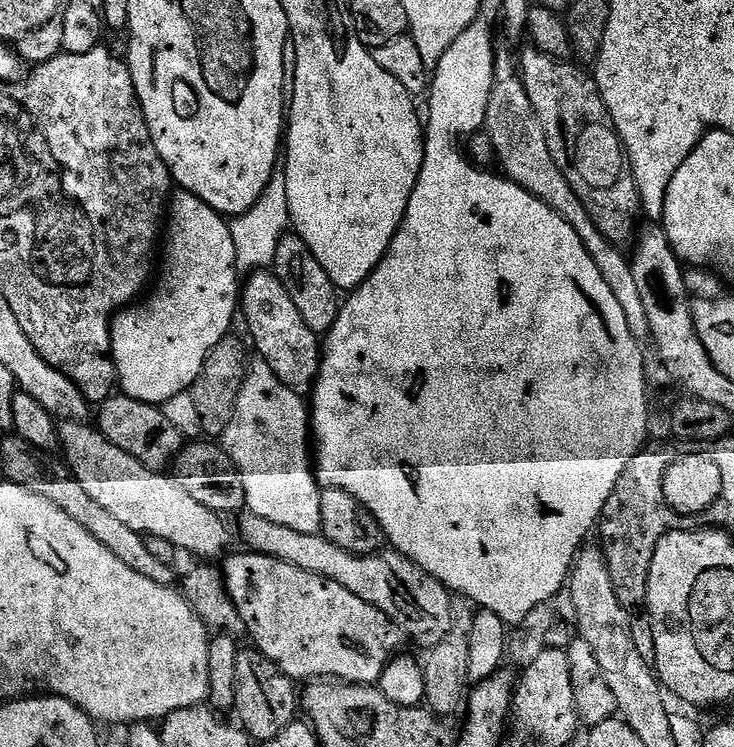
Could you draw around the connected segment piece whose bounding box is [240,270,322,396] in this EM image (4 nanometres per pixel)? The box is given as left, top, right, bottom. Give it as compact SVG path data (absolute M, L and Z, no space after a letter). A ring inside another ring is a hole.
M261 270L251 273L243 281L240 290L240 312L244 316L248 326L248 332L258 350L259 359L267 362L274 374L277 374L280 381L288 389L294 390L295 393L306 396L311 393L315 385L316 377L320 373L320 362L322 359L322 344L319 335L310 330L306 322L303 321L302 314L298 311L298 306L291 301L290 294L282 286L280 279L276 277L275 271Z

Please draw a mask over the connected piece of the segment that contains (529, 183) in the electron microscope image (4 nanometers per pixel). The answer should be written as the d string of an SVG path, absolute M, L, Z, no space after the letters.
M497 47L496 65L494 66L496 81L492 91L488 93L488 109L484 119L487 135L492 137L492 145L496 150L496 160L501 164L503 175L507 176L522 190L534 194L546 206L550 206L570 226L574 226L574 234L582 238L582 246L594 258L594 266L598 266L598 274L606 278L606 286L610 286L614 298L622 306L622 314L626 314L626 326L630 326L630 334L641 342L650 337L649 316L646 315L645 303L634 279L632 261L627 255L623 256L621 249L612 241L607 240L592 221L591 214L582 206L582 198L574 194L574 186L566 182L566 174L558 170L558 162L554 162L554 154L550 154L550 146L546 146L546 130L542 130L542 122L538 122L538 114L534 114L534 106L530 106L530 94L526 94L526 86L520 81L518 60L508 48Z

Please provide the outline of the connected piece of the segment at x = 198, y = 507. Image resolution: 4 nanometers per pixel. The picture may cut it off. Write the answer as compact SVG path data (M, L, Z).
M66 420L59 425L58 431L59 451L64 452L62 460L71 472L72 479L78 482L78 486L82 486L82 490L86 490L86 494L90 494L90 498L94 498L94 502L98 502L98 506L103 506L112 517L130 526L130 530L140 533L143 537L166 538L166 542L173 544L181 553L193 552L194 555L200 556L196 558L204 562L219 561L229 551L227 548L232 544L232 536L224 525L225 517L219 512L211 512L206 506L202 506L202 502L190 498L190 493L182 490L175 475L155 472L142 466L138 458L130 458L126 450L118 450L114 442L110 442L100 433L99 427L92 425L91 428L88 422Z

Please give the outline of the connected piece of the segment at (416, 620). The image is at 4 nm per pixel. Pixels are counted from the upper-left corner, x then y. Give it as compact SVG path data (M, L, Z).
M245 511L240 518L240 536L247 551L273 556L290 562L290 566L298 566L298 570L306 570L306 574L318 574L330 578L330 582L338 582L338 586L350 590L350 594L362 598L362 602L382 610L421 650L438 646L438 642L450 634L453 597L438 578L426 574L422 566L410 562L401 552L388 550L375 556L359 556L342 550L342 546L334 546L323 534L302 534L278 526L278 522L258 518L258 514L250 511Z

